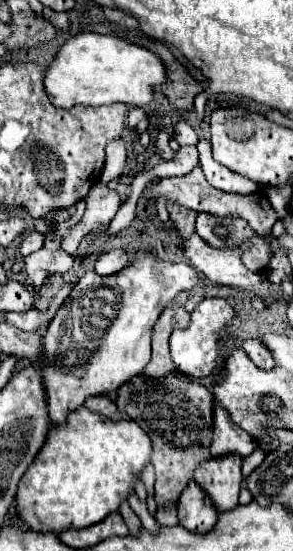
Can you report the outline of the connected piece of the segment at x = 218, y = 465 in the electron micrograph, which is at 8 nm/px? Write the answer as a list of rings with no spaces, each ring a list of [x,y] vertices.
[[[225,455],[225,459],[211,457],[197,467],[195,481],[205,489],[221,513],[235,509],[239,505],[237,497],[243,481],[241,459],[237,459],[237,455]]]

